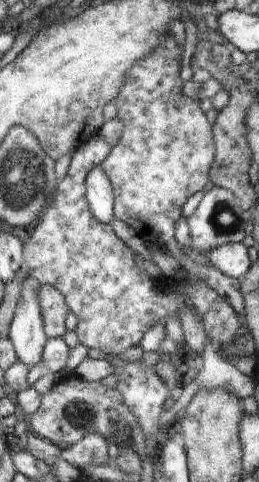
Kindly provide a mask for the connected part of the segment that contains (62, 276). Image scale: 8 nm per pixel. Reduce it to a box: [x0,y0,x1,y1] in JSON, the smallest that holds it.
[22,133,240,355]

